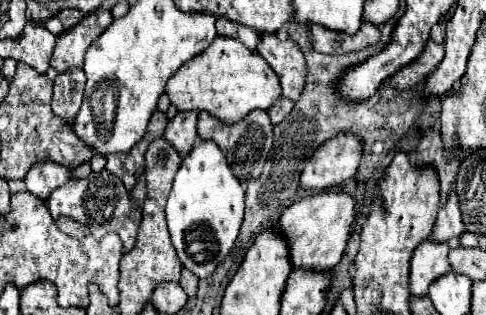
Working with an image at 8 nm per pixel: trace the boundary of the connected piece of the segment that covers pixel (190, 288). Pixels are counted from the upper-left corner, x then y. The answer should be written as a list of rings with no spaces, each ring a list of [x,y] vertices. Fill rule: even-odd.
[[[184,268],[184,272],[182,272],[180,284],[182,284],[182,288],[186,290],[186,296],[188,296],[188,298],[192,298],[192,296],[198,292],[198,278],[196,278],[192,272],[188,272],[186,268]]]

